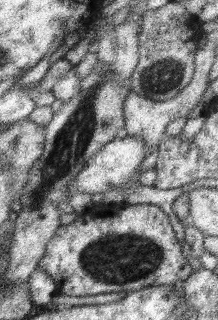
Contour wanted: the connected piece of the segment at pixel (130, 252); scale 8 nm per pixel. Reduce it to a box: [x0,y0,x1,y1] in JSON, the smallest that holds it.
[38,202,193,297]

